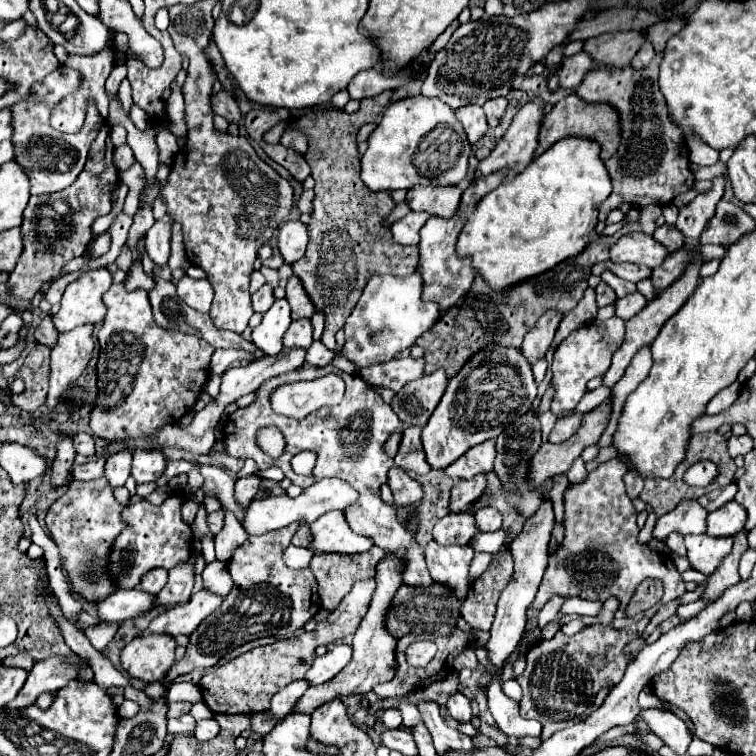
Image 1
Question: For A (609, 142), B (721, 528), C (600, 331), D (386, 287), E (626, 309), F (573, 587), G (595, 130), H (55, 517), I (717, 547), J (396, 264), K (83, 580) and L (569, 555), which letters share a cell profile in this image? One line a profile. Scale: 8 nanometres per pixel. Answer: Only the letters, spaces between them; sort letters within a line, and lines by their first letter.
A G
B
C
D
E
F L
H K
I
J

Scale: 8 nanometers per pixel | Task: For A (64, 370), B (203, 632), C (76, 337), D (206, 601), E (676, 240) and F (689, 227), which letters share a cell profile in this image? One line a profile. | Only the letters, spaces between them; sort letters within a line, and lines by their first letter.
A C
B
D
E
F

